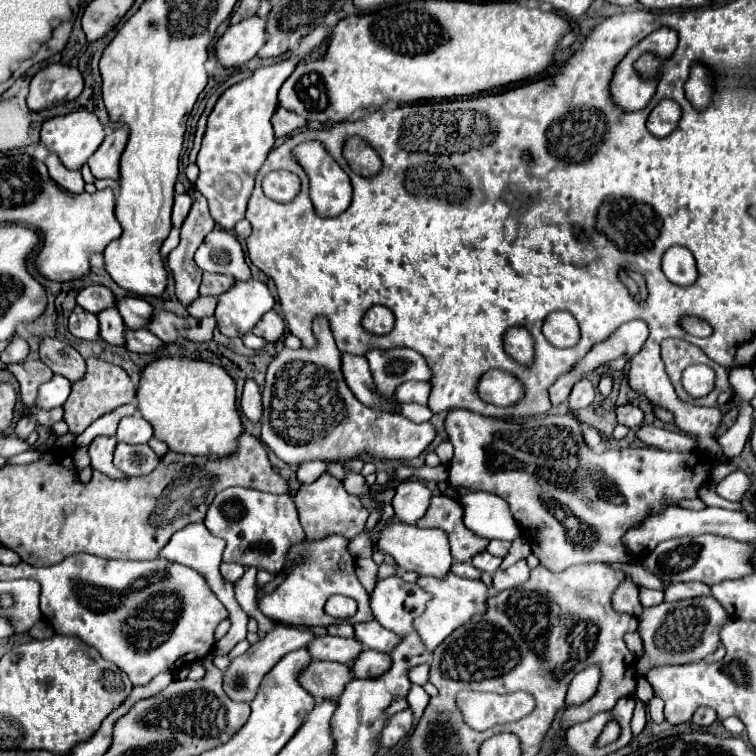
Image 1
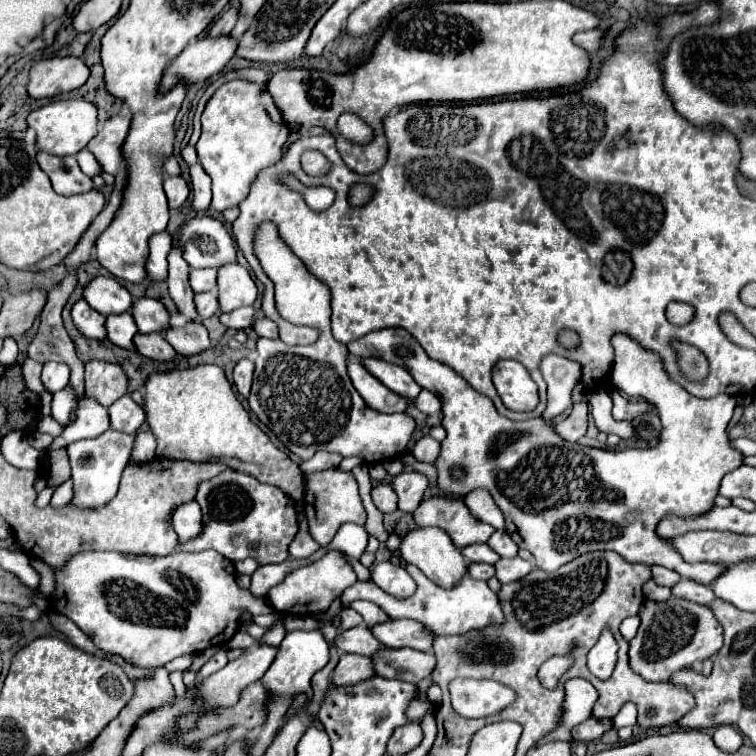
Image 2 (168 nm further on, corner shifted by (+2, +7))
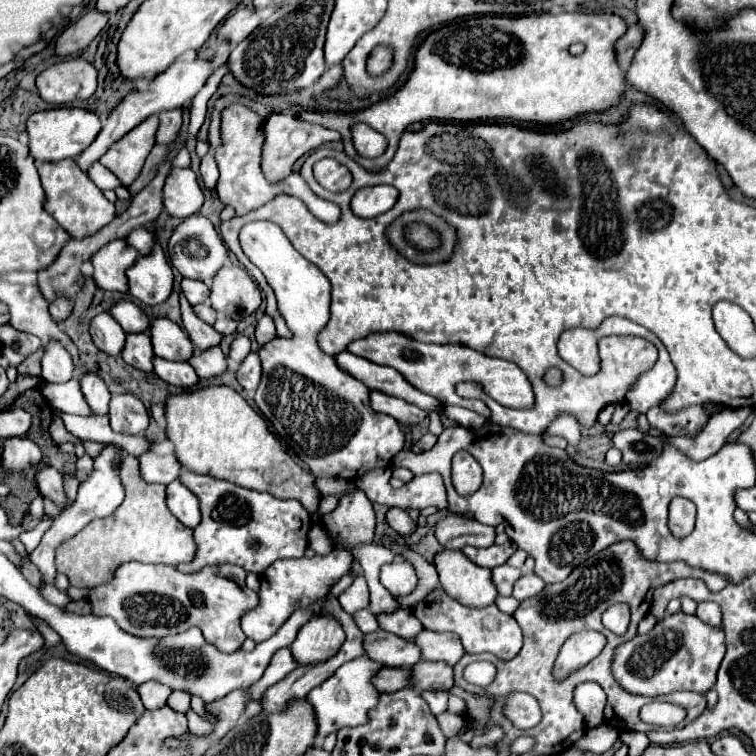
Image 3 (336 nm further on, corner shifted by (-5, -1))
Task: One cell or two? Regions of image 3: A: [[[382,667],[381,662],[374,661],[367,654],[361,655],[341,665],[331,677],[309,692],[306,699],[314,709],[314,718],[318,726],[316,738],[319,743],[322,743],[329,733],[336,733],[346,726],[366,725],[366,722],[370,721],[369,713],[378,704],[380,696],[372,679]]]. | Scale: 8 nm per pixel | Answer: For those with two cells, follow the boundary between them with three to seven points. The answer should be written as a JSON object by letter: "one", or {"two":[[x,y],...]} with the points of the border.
{"A":"one"}

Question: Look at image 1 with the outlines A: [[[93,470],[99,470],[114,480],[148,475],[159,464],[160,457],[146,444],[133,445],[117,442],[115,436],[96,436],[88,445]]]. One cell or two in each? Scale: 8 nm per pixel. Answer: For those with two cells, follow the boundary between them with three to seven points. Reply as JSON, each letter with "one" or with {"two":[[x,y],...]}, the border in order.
{"A":{"two":[[117,442],[112,449],[112,462],[129,476]]}}

